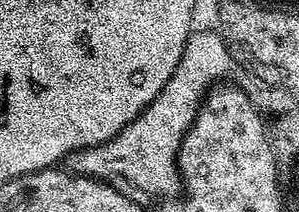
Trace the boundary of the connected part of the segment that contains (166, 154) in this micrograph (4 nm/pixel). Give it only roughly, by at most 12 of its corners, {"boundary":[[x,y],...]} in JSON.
{"boundary":[[190,34],[151,104],[111,141],[70,154],[86,178],[182,189],[177,153],[230,43]]}

